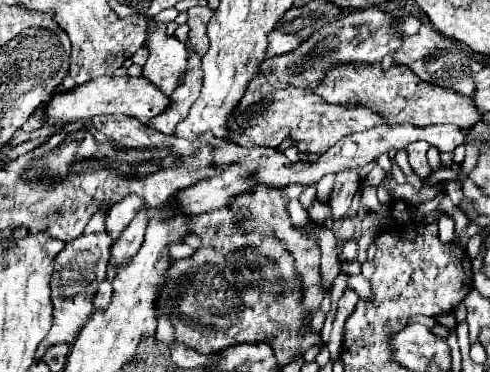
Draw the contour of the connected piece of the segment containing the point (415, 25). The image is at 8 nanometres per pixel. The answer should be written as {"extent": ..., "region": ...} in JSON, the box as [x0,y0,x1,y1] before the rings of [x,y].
{"extent":[400,17,422,35],"region":[[[404,17],[404,19],[400,21],[400,31],[402,31],[404,35],[416,35],[420,27],[422,27],[422,21],[416,19],[416,17]]]}

